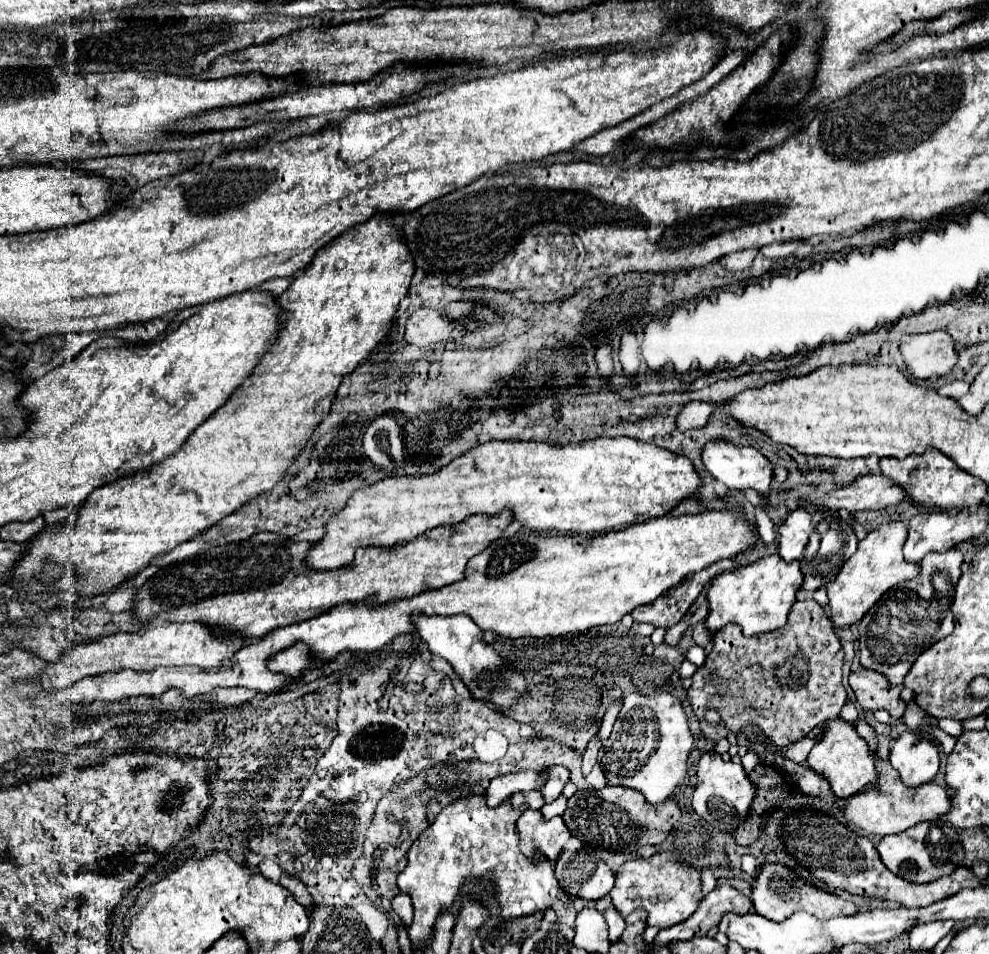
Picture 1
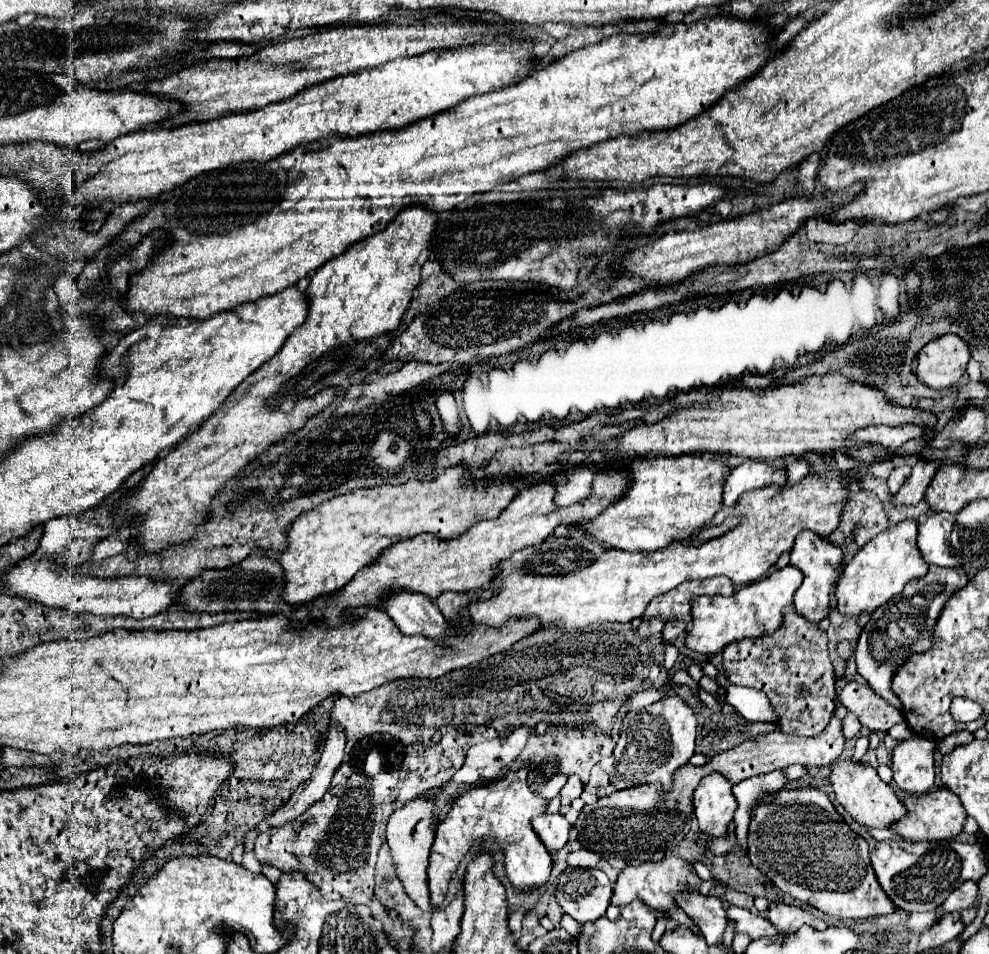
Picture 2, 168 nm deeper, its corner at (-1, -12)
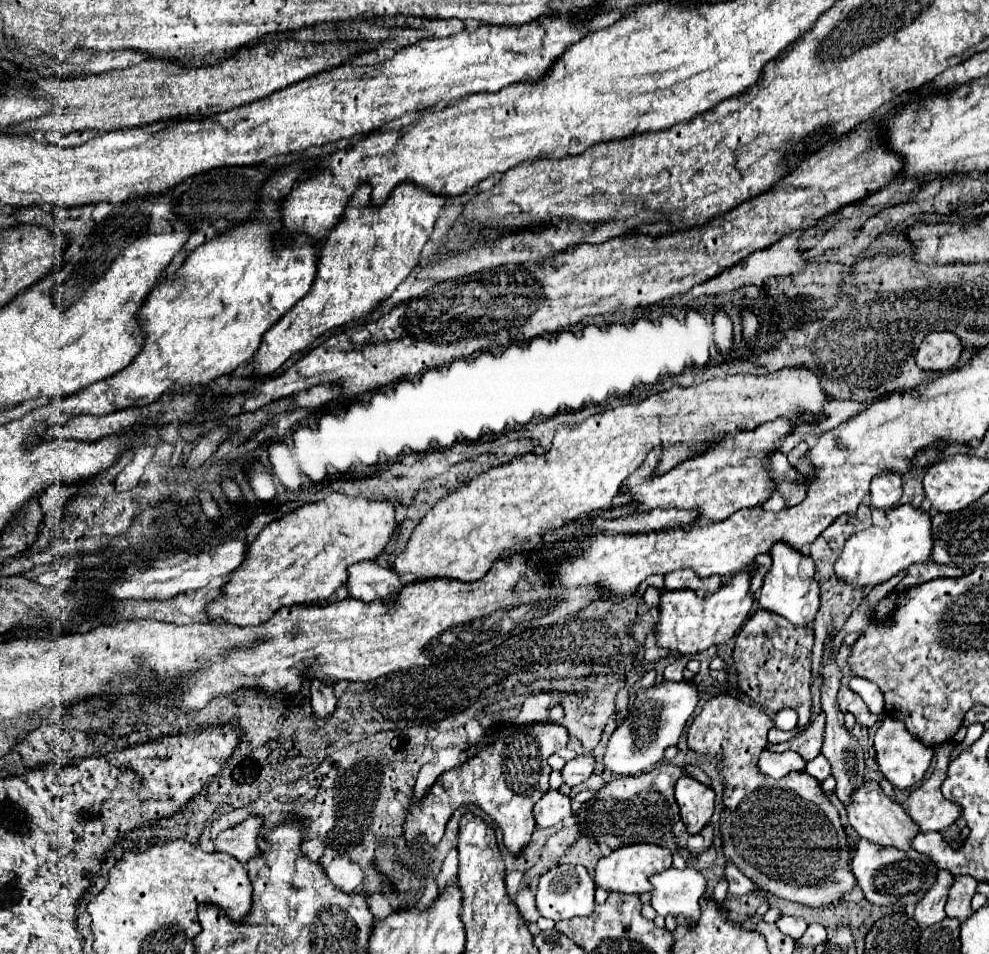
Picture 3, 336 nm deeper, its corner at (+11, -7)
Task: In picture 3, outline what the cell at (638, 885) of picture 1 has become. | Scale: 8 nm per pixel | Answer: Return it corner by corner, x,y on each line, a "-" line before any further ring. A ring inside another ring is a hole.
636,843
636,845
628,845
628,847
620,847
616,851
612,851
606,857
600,857
598,865
596,865
596,875
594,881
606,889
606,891
620,891
620,893
646,893
652,891
652,885
648,883
648,877
654,873
660,873
664,869
672,867
672,853
670,849
658,847
654,843

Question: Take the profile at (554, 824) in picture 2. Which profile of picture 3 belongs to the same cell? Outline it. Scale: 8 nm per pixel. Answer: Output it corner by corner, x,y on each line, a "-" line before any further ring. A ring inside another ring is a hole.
548,789
546,795
534,805
534,819
538,827
554,827
570,813
570,797
560,789

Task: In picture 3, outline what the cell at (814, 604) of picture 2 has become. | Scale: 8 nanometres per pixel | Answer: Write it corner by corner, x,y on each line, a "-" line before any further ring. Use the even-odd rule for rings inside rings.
776,543
776,547
772,547
770,551
770,557
772,567
764,577
764,587
760,589
760,607
776,615
782,615
794,625
812,623
820,607
818,583
814,579
814,561
810,557
800,555
798,551
784,543

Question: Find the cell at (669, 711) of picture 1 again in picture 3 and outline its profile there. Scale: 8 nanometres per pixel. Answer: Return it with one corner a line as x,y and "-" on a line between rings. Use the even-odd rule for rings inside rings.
682,679
680,683
662,681
638,693
632,699
630,715
624,719
624,723
614,731
614,735
608,741
604,757
606,767
618,775
636,775
656,767
664,757
664,749
678,743
680,733
688,717
694,713
696,705
698,691
694,683
686,679

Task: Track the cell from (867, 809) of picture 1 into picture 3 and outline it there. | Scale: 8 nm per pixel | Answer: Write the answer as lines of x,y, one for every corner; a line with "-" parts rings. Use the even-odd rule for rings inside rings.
954,741
943,743
936,749
936,766
932,777
924,781
918,789
910,793
910,797
902,803
904,811
912,817
914,823
920,825
920,831
946,831
960,817
960,805
944,799
940,785
946,779
948,755

